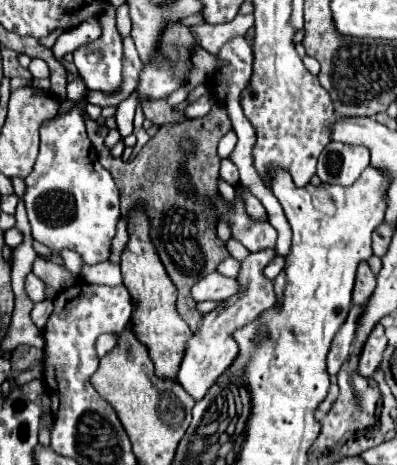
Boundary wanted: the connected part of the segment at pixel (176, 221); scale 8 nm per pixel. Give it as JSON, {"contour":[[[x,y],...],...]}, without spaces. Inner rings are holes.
{"contour":[[[216,102],[208,116],[186,120],[184,124],[162,126],[156,136],[142,148],[142,152],[132,162],[122,162],[110,156],[104,142],[106,126],[86,118],[88,138],[92,140],[100,164],[112,174],[118,192],[120,192],[120,208],[122,216],[128,222],[130,212],[140,206],[150,220],[150,238],[152,244],[170,276],[170,280],[178,288],[178,314],[190,326],[192,332],[200,328],[202,314],[196,308],[196,302],[190,296],[192,284],[204,278],[210,272],[216,272],[218,264],[228,258],[226,244],[218,238],[216,232],[216,206],[214,200],[218,198],[218,168],[220,158],[216,154],[218,140],[232,130],[224,104]],[[192,140],[196,148],[192,152],[184,152],[182,142]],[[210,204],[210,206],[208,206]]]}

